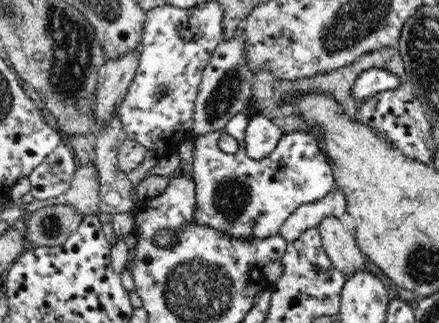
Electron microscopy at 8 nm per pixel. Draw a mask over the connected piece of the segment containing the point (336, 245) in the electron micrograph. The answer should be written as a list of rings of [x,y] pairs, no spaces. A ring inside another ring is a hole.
[[[328,215],[321,221],[317,230],[334,268],[342,271],[346,276],[365,269],[365,256],[360,252],[355,237],[346,230],[340,219]]]

